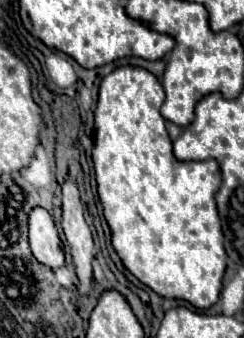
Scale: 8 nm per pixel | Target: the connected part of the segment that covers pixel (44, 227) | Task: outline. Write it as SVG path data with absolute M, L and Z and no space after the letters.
M33 208L29 212L29 246L33 256L49 266L49 268L61 268L65 262L63 246L57 236L57 228L53 224L51 214L45 208Z

